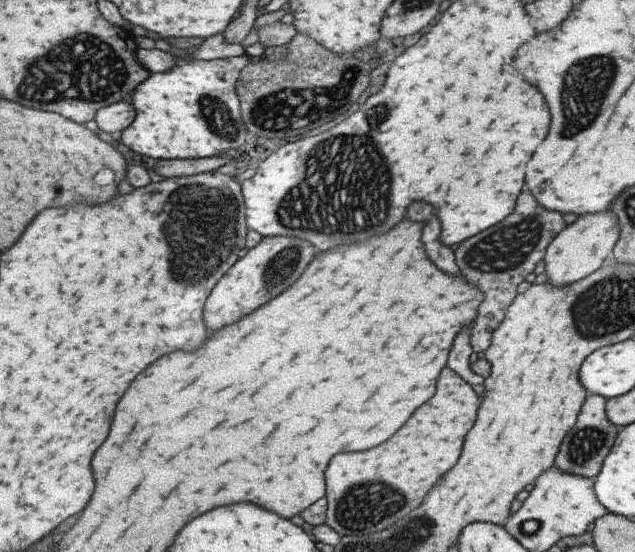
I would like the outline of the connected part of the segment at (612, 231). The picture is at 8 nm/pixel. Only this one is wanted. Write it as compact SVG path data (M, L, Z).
M609 210L582 214L572 223L566 224L546 246L542 259L545 265L544 273L547 275L546 282L553 286L563 286L596 271L602 262L611 257L619 231L618 220Z

